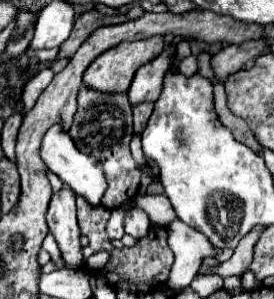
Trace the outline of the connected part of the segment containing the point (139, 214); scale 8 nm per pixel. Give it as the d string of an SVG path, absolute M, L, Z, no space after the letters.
M132 207L126 211L126 217L124 217L124 231L128 235L132 235L134 239L142 239L148 235L148 229L150 229L150 219L148 215L138 209L138 207Z

